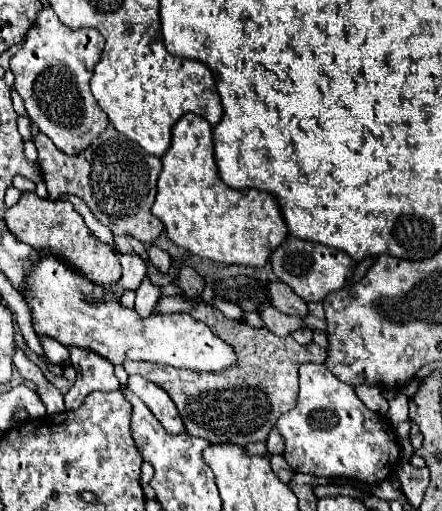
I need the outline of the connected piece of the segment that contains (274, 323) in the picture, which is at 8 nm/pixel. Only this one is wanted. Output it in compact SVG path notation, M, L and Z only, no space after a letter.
M269 305L261 309L261 317L263 317L263 321L265 321L265 327L267 327L271 333L279 335L279 337L289 337L289 335L293 335L297 329L303 329L303 327L305 327L305 323L303 323L299 317L285 315L285 313L277 311L275 307L269 307Z

